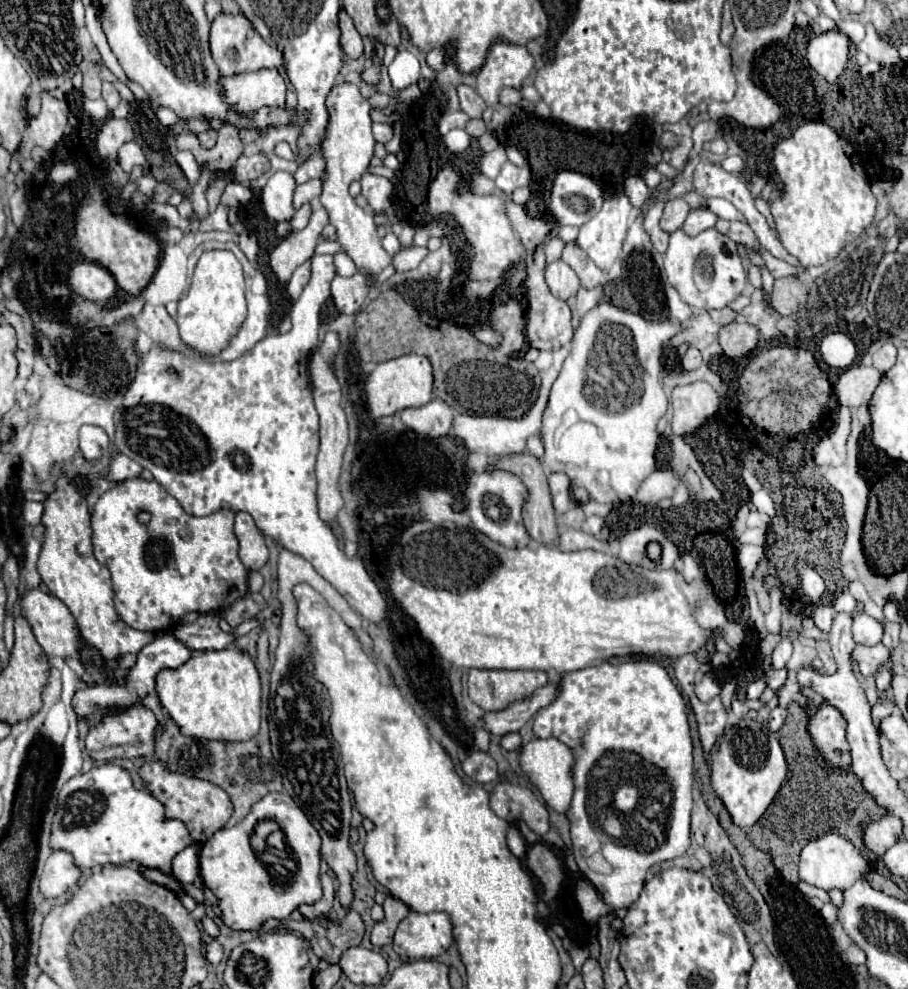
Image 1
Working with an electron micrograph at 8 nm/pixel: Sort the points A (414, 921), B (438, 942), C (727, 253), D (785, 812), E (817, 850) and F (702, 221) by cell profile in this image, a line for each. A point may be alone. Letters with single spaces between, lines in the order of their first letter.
A B
C
D
E
F

